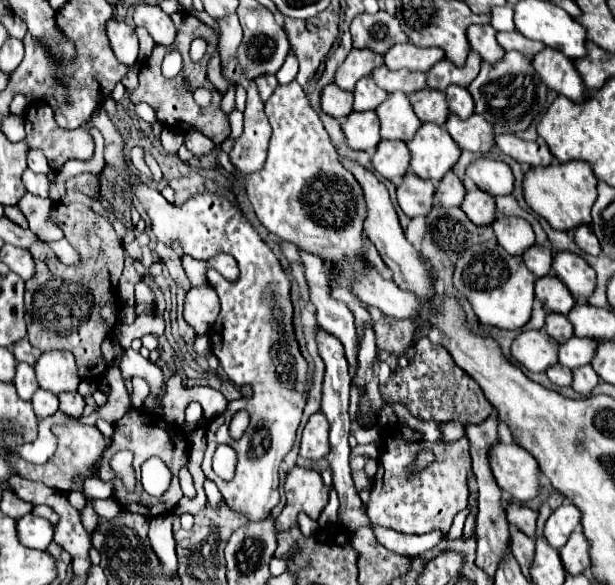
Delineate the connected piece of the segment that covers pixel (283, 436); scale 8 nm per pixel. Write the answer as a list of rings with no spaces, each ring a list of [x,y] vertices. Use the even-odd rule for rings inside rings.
[[[137,173],[135,199],[143,207],[155,237],[163,241],[165,247],[177,243],[183,255],[191,255],[193,259],[209,259],[217,253],[229,253],[239,263],[241,277],[235,283],[225,281],[213,269],[207,271],[207,281],[217,291],[221,301],[221,313],[209,331],[209,339],[211,349],[219,357],[227,377],[235,385],[253,387],[253,397],[243,399],[243,407],[251,415],[251,425],[239,441],[233,441],[227,429],[235,413],[229,413],[227,407],[225,415],[215,417],[207,429],[209,447],[203,459],[203,473],[219,487],[225,503],[231,509],[243,513],[249,521],[263,521],[279,503],[277,469],[293,447],[295,431],[307,401],[307,361],[303,359],[295,341],[293,305],[289,299],[291,283],[273,251],[261,241],[237,203],[203,193],[189,199],[185,205],[171,205],[157,189],[145,185]],[[223,443],[231,445],[237,453],[237,469],[231,481],[223,481],[211,469],[211,455]]]

